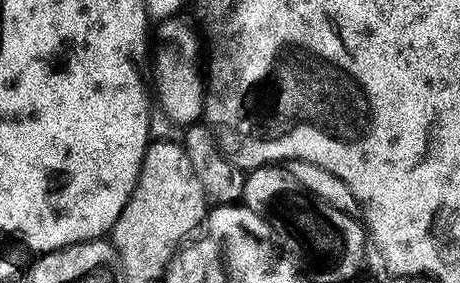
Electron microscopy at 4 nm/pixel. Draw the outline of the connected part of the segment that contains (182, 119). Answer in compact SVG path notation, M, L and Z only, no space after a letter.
M173 18L171 20L161 20L159 23L155 25L154 28L154 52L156 48L156 92L154 88L154 100L160 103L160 108L165 112L166 115L169 116L170 119L173 120L174 123L180 124L179 126L187 126L190 124L195 124L197 121L203 117L204 114L204 93L206 91L206 76L202 71L202 40L198 35L197 29L184 21L184 18Z

